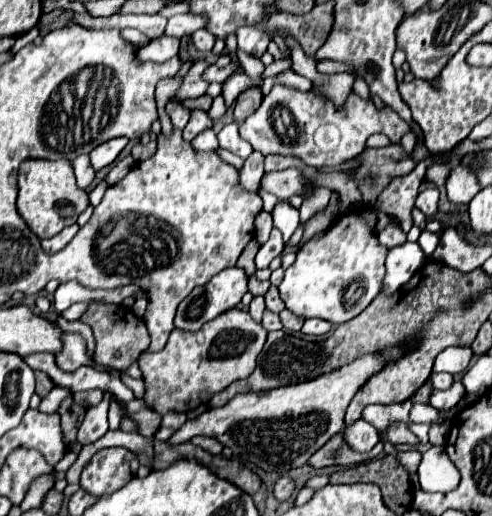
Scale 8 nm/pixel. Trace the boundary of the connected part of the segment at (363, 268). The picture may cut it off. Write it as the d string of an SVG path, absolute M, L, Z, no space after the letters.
M365 207L343 213L325 233L321 231L313 235L297 253L295 263L285 271L285 279L279 285L287 309L291 309L295 315L301 315L305 319L321 317L331 321L333 325L339 325L353 319L357 313L361 313L381 291L385 279L385 257L389 249L377 241L377 235L373 227L367 223L367 219L363 217L363 213Z

